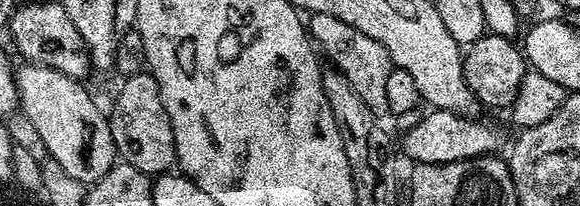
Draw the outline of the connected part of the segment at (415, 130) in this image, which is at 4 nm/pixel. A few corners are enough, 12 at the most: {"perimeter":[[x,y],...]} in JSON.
{"perimeter":[[428,110],[402,132],[412,164],[495,155],[497,128]]}

